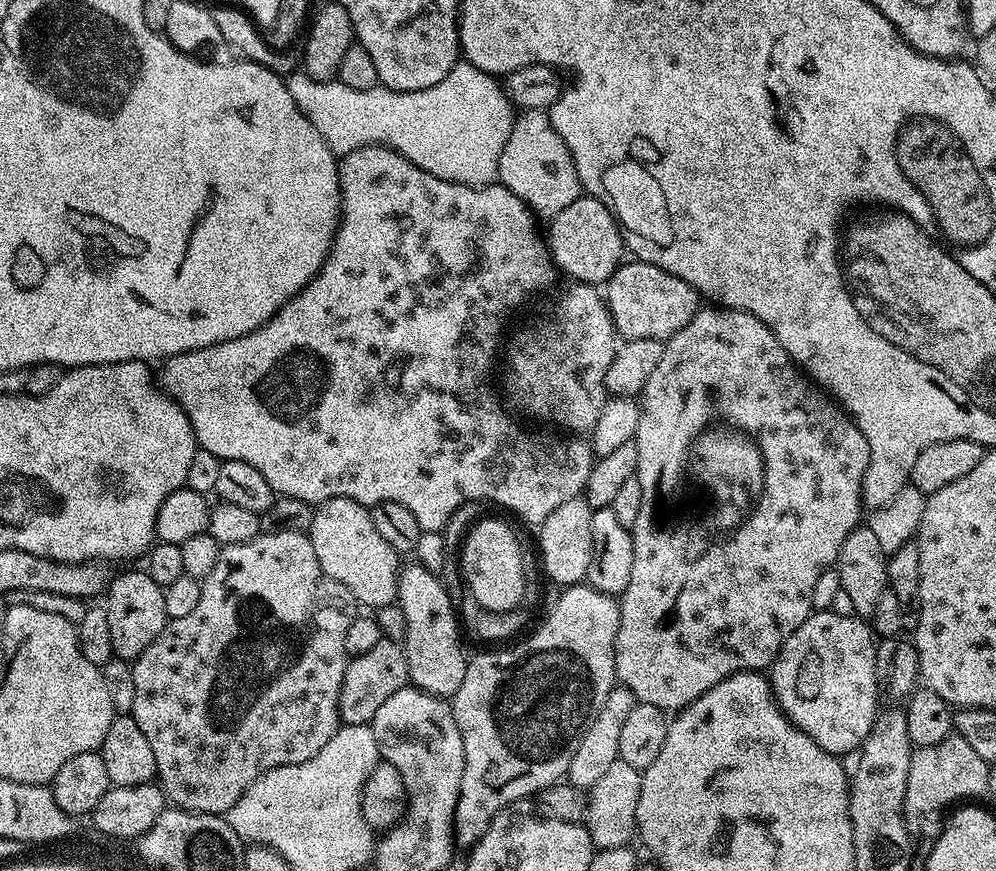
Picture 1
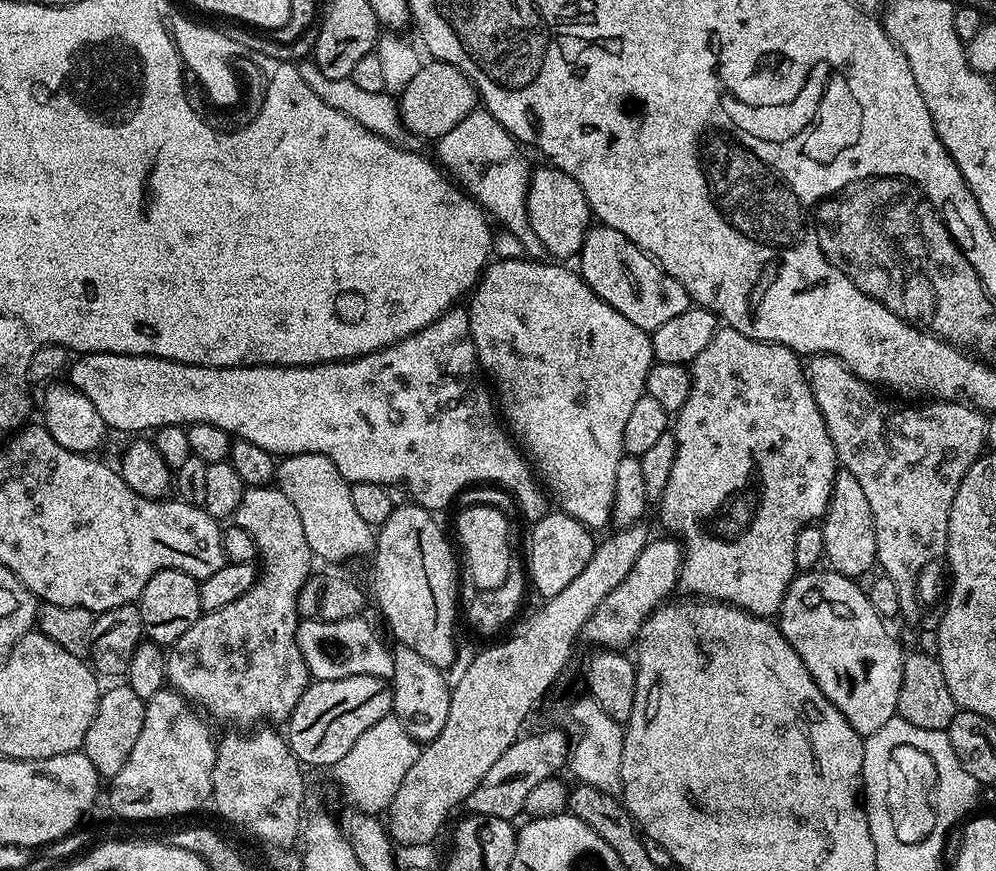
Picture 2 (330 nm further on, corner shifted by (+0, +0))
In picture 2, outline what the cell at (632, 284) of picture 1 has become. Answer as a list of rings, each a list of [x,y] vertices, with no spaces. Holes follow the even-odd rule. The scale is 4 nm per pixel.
[[[589,227],[578,253],[579,260],[580,277],[588,283],[590,290],[643,332],[652,333],[658,326],[670,322],[670,318],[678,318],[678,314],[690,306],[686,289],[618,230]]]

